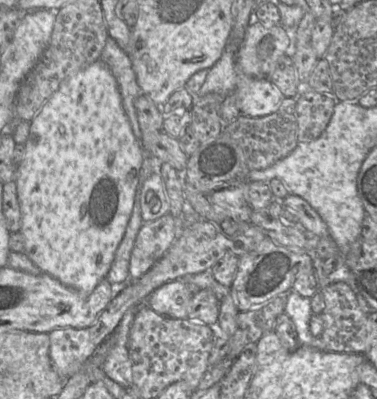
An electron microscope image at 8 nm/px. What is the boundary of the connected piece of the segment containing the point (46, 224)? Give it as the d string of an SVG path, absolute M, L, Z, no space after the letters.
M101 60L64 80L30 122L25 157L18 165L16 185L21 210L24 253L62 284L90 294L106 278L130 219L144 150L124 112L118 83Z

